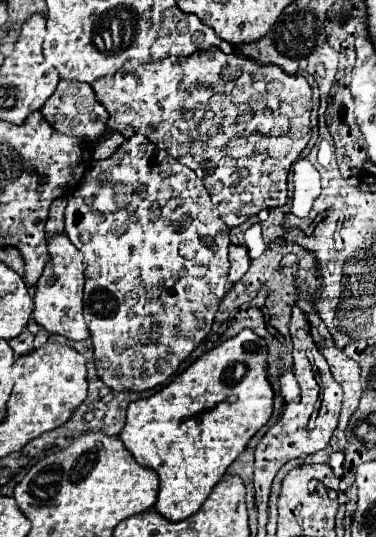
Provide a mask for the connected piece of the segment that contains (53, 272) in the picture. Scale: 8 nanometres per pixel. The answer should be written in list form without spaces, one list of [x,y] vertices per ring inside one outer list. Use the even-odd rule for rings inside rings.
[[[54,234],[52,238],[48,238],[48,252],[50,252],[50,260],[44,266],[44,272],[34,288],[32,318],[48,332],[60,334],[72,342],[88,340],[90,330],[86,328],[86,320],[82,314],[82,290],[84,290],[86,270],[84,256],[68,240],[66,234]]]

